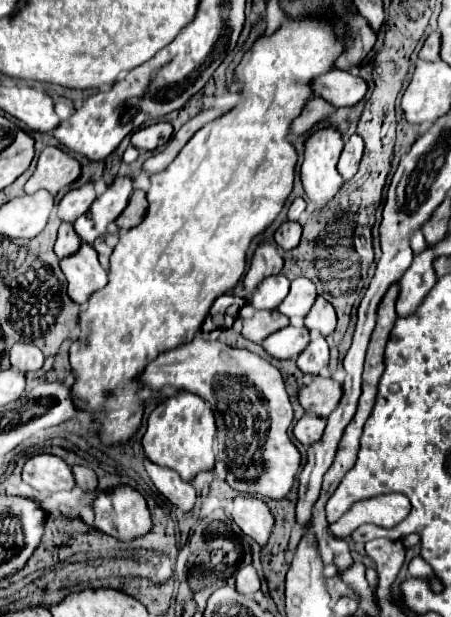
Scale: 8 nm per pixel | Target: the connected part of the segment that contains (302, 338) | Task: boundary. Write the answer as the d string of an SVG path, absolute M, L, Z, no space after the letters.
M287 325L263 341L263 349L275 359L295 359L309 343L307 327Z

